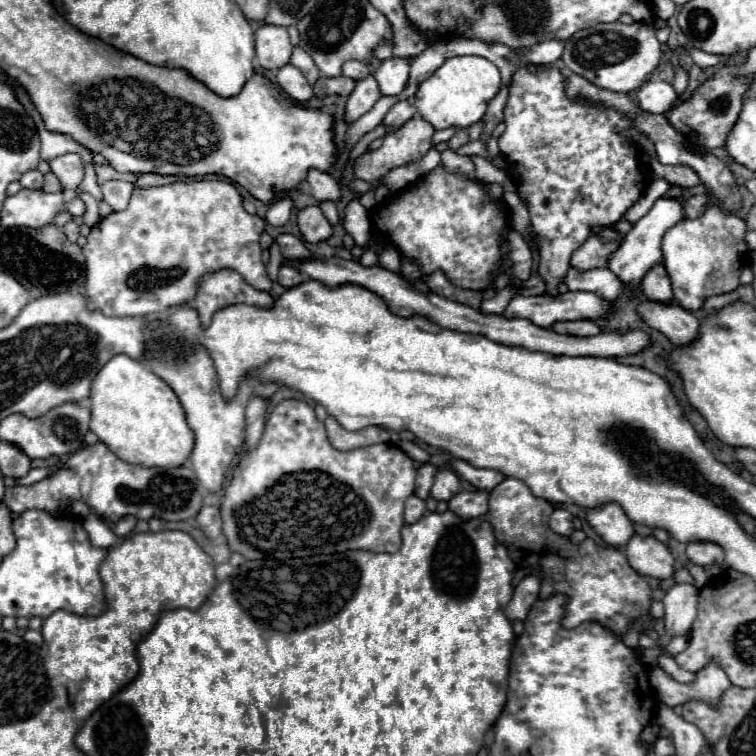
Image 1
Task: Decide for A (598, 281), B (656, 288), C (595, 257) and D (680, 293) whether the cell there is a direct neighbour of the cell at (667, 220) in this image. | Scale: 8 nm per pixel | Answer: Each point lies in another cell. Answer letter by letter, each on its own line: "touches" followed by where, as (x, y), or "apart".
A: touches (617, 277)
B: touches (647, 271)
C: touches (617, 246)
D: touches (663, 236)

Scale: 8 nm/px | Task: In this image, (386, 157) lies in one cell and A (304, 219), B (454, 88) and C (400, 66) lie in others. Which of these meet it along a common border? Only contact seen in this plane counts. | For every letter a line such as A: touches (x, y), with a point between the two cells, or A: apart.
A: apart
B: touches (426, 121)
C: apart

